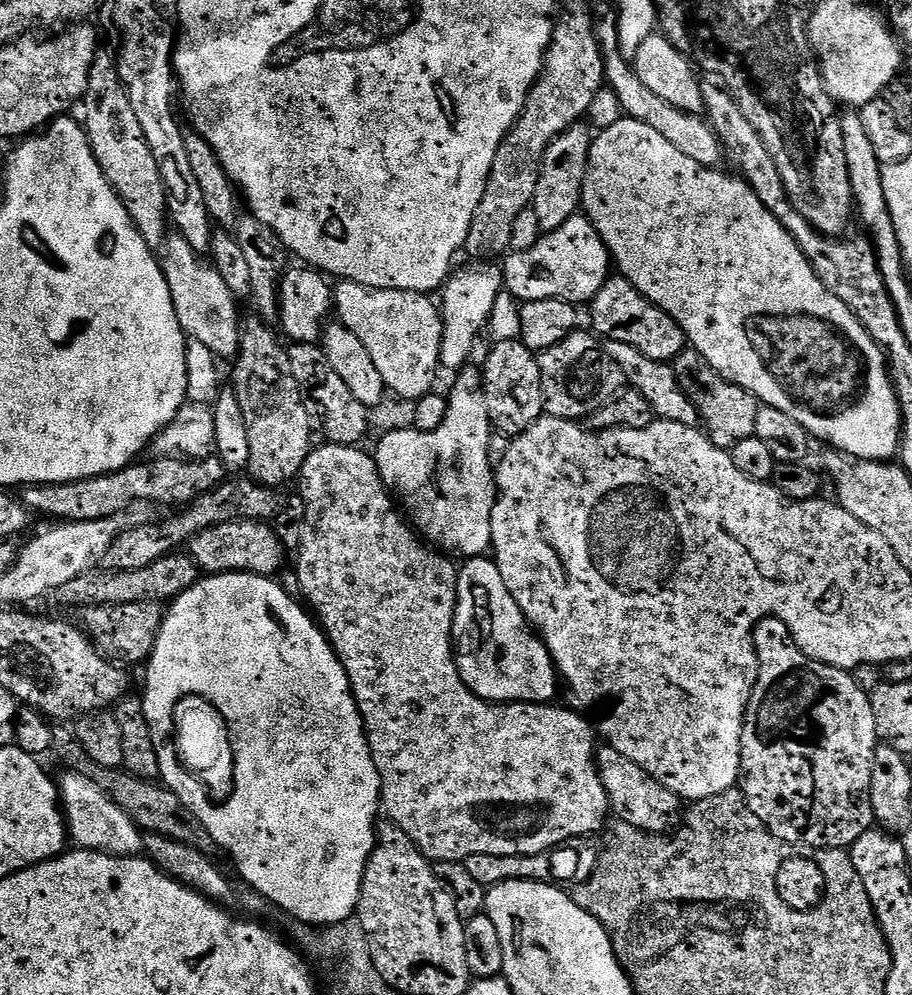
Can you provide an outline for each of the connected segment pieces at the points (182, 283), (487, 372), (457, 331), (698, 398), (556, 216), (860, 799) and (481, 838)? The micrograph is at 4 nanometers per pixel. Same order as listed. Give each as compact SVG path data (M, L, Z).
M179 234L169 235L165 239L159 262L170 290L174 314L178 314L185 337L202 342L202 346L206 346L206 350L213 352L217 358L235 357L240 351L242 316L236 313L237 297L232 295L230 286L222 282L222 274L218 274L218 270Z
M521 340L495 342L482 363L482 387L493 429L507 438L521 436L535 420L545 415L540 361Z
M473 261L468 265L457 267L445 281L440 297L441 321L443 326L442 344L440 346L440 362L443 369L450 369L453 372L465 367L469 360L476 342L476 336L487 327L490 312L493 309L494 301L500 291L503 291L503 269L494 262Z
M691 350L681 352L672 364L672 369L682 390L690 402L694 402L700 415L700 424L709 440L722 449L731 450L738 442L755 436L758 410L761 407L755 396L742 390L742 386L722 378L722 374L715 372L698 353Z
M581 122L568 128L550 146L546 146L540 160L537 185L534 188L531 208L538 214L541 233L553 232L571 216L577 215L582 204L584 174L588 169L588 155L592 149L593 133L588 133L587 123Z
M767 616L759 620L752 632L752 641L756 647L758 668L756 669L756 685L752 688L752 697L744 715L742 726L742 750L740 751L740 778L738 787L744 793L750 810L765 824L769 832L774 833L780 840L793 846L806 848L843 848L847 849L854 841L873 827L872 799L870 798L870 778L874 766L874 754L878 747L878 737L875 730L874 710L869 693L861 688L851 671L835 668L812 660L796 645L796 640L790 634L786 622L777 616Z
M327 442L313 447L308 453L306 462L302 466L298 477L298 485L300 484L300 496L304 499L304 529L300 532L300 553L296 556L296 565L294 571L298 582L300 583L300 596L303 599L308 599L307 607L314 613L315 619L318 621L319 627L322 629L327 641L332 645L332 651L336 653L340 664L346 670L348 681L352 687L352 697L356 699L356 705L360 711L360 716L364 719L364 730L368 734L368 745L372 751L374 758L374 766L380 775L380 803L382 812L391 823L397 824L400 829L405 832L409 838L419 848L423 856L427 856L432 862L463 862L469 856L474 854L486 854L487 856L502 857L510 856L532 856L538 855L540 852L547 852L557 846L563 845L565 842L572 842L575 836L588 836L591 832L599 833L605 827L606 821L610 816L610 805L608 795L604 789L604 783L600 777L600 770L596 766L595 755L598 751L598 732L592 724L584 716L579 716L576 712L571 712L568 708L555 708L555 703L547 704L530 704L527 702L517 702L514 704L497 704L478 698L473 692L464 685L464 680L460 676L460 671L456 668L456 657L454 655L454 641L452 639L452 623L454 622L454 614L456 613L456 577L458 575L457 565L452 565L447 555L441 554L439 551L433 550L419 535L414 534L413 529L406 523L405 517L400 517L396 513L397 505L394 503L393 497L390 495L388 488L385 487L382 477L376 468L376 461L371 455L368 456L363 452L363 447L349 446L346 444L329 444Z

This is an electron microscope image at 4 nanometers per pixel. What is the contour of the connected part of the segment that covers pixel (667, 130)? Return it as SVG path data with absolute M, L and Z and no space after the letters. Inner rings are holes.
M609 55L604 62L604 75L607 87L609 89L612 87L617 102L624 107L623 115L627 119L637 120L646 126L654 126L654 130L658 130L658 134L662 134L662 138L666 138L666 142L678 146L678 150L682 150L682 154L686 154L686 158L694 158L694 162L698 162L703 168L716 168L719 165L722 145L707 119L678 110L674 106L662 102L662 98L658 98L658 94L650 94L650 90L646 90L646 86L642 86L642 82L636 76L635 67L629 61L627 64L626 61Z

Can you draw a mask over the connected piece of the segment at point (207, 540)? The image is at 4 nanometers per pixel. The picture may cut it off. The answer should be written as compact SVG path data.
M235 520L203 528L186 544L187 555L205 573L252 572L255 576L275 577L285 567L284 544L276 537L273 525L258 520Z

